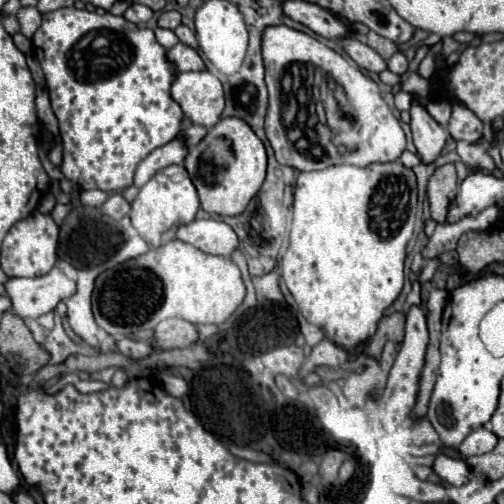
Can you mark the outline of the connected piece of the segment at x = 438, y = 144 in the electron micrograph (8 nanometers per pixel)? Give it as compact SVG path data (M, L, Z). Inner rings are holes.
M413 100L409 112L411 112L411 134L417 146L419 158L421 162L429 164L439 156L447 140L447 130L445 126L433 120L433 116L425 110L425 106L421 106L419 100Z

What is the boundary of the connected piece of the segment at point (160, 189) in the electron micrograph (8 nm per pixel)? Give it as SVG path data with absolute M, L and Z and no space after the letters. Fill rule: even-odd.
M173 164L173 166L159 170L139 190L137 198L131 204L131 222L143 240L147 240L151 246L159 248L159 246L163 246L175 238L175 228L195 220L195 214L200 209L201 204L197 198L197 190L189 178L185 166Z

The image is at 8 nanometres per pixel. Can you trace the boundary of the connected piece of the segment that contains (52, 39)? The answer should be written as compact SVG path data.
M59 8L43 14L43 24L33 36L33 46L45 72L51 108L59 120L63 140L61 172L65 178L77 190L99 188L117 192L131 186L139 162L155 148L171 142L179 134L183 120L181 106L171 98L171 84L177 78L177 68L167 58L167 50L155 40L155 32L109 12L99 16L87 10Z

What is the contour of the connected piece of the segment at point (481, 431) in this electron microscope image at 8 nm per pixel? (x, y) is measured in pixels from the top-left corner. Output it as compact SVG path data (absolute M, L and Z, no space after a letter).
M481 426L477 430L473 430L459 446L459 452L467 458L467 456L475 456L475 454L487 454L491 452L491 448L495 448L497 444L497 436L487 430L487 426Z

